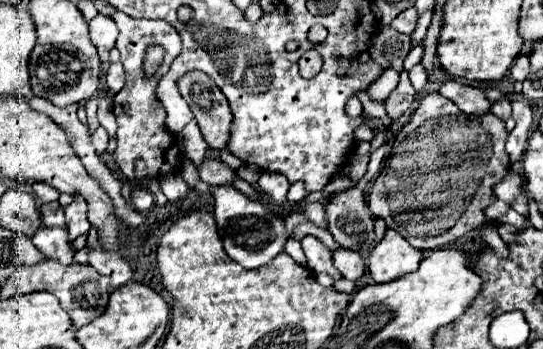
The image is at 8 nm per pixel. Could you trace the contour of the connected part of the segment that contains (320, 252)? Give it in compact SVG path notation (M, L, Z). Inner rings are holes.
M302 241L302 249L308 257L308 267L314 273L326 272L334 278L334 281L341 279L341 275L332 265L332 251L320 243L320 241Z

